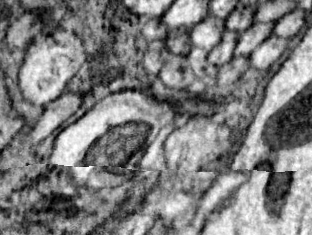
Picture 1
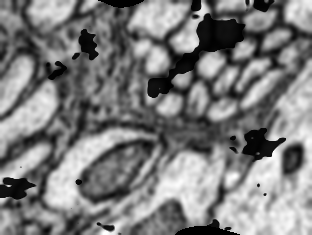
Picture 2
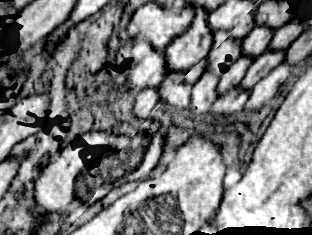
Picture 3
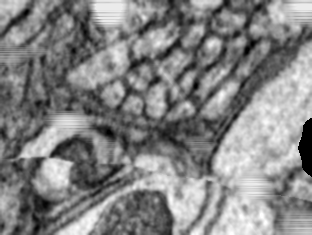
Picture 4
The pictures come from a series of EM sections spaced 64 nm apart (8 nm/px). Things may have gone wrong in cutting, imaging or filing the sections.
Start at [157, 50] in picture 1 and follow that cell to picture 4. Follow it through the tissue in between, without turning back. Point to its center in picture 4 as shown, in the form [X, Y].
[113, 94]

